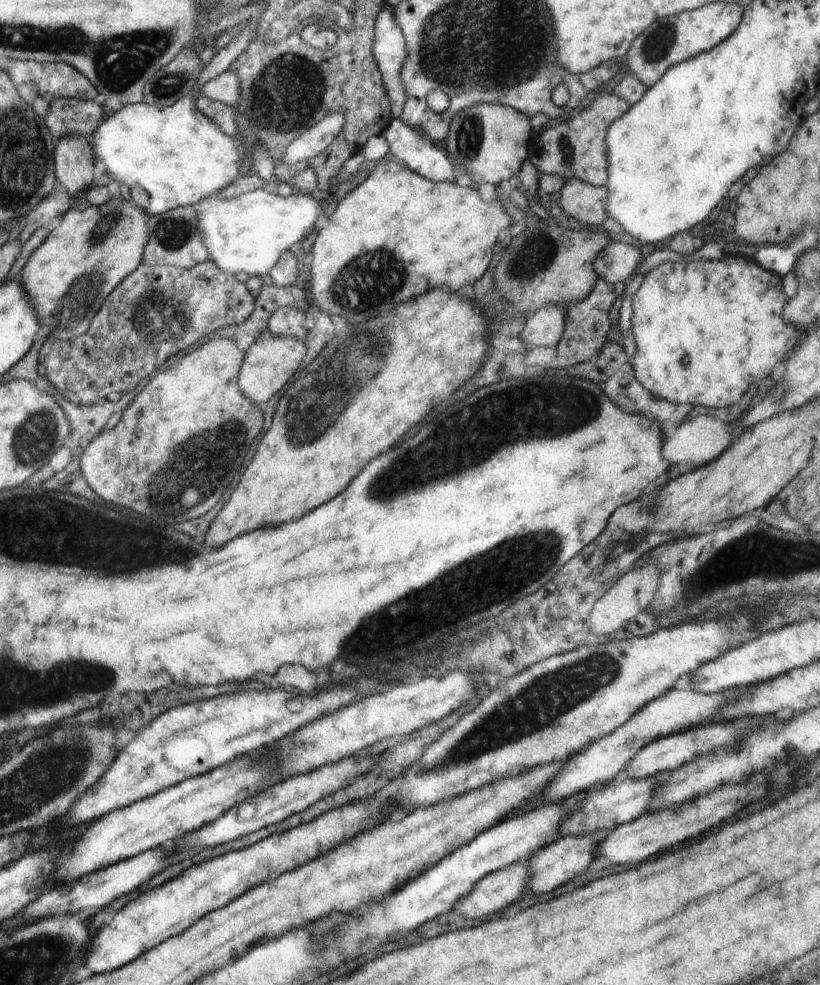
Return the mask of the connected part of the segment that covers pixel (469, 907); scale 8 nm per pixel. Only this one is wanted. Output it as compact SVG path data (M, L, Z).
M522 862L486 874L474 884L470 894L454 906L468 918L484 918L496 914L526 894L530 884L530 868Z

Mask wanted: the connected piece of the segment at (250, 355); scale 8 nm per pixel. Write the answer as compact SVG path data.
M274 335L269 339L258 337L245 352L243 363L237 378L237 384L243 395L260 407L278 392L286 382L290 381L302 359L307 353L307 344L294 337Z

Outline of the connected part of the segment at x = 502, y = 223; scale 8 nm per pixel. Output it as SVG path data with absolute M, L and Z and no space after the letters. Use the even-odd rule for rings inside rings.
M387 157L379 161L374 170L372 169L372 172L369 172L369 176L364 182L343 196L336 210L332 212L324 223L323 231L318 233L308 259L311 273L306 292L312 296L311 302L315 302L322 314L324 312L328 313L331 318L334 314L342 316L350 324L366 322L368 318L384 314L384 312L390 312L400 302L406 302L406 300L410 300L410 298L414 298L418 294L424 294L426 290L432 290L432 288L438 288L438 286L448 286L451 291L454 291L460 290L462 286L468 286L468 284L476 282L488 270L492 255L499 248L496 243L496 237L501 230L508 228L511 224L511 217L506 213L500 201L483 201L476 186L462 188L462 186L458 186L454 182L432 182L432 180L420 176L412 169L405 168L401 162Z

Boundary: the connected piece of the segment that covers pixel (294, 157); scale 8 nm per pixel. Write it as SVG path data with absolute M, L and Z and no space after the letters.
M343 110L328 112L313 127L304 131L285 148L283 161L286 164L293 165L318 156L334 142L336 136L342 130L344 121Z

